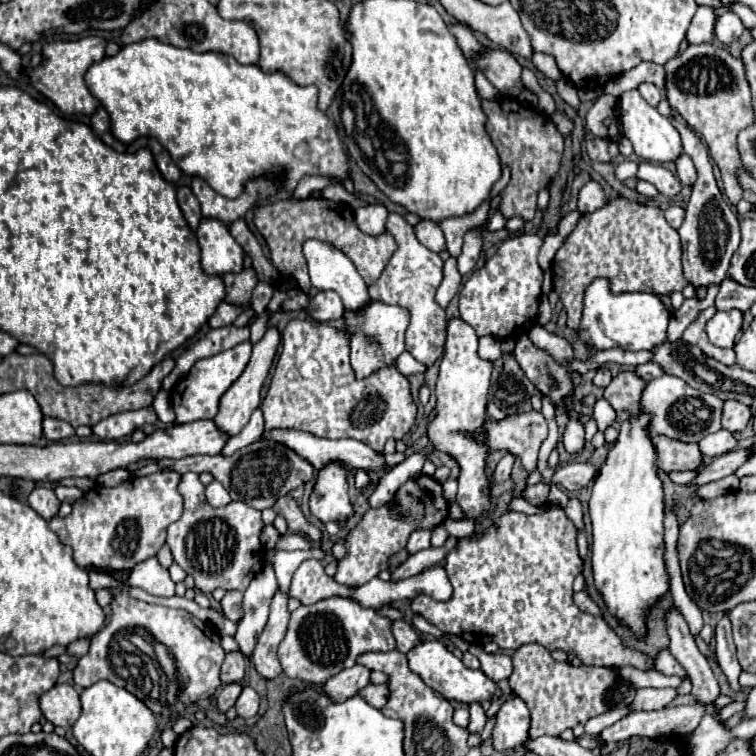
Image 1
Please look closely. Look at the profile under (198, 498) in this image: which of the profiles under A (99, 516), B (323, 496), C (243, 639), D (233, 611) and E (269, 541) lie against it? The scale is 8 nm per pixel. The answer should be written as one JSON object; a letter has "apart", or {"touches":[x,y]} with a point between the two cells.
{"A":{"touches":[181,512]},"B":"apart","C":{"touches":[253,577]},"D":{"touches":[234,589]},"E":{"touches":[260,538]}}

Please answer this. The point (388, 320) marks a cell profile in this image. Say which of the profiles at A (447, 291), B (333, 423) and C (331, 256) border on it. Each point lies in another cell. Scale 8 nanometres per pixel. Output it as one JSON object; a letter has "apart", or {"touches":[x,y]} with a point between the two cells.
{"A":"apart","B":{"touches":[352,365]},"C":{"touches":[360,311]}}

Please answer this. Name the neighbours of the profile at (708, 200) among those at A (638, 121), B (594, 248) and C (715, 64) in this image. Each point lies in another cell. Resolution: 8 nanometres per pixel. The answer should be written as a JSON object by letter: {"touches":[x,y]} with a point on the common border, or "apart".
{"A":{"touches":[677,131]},"B":{"touches":[681,256]},"C":{"touches":[693,130]}}

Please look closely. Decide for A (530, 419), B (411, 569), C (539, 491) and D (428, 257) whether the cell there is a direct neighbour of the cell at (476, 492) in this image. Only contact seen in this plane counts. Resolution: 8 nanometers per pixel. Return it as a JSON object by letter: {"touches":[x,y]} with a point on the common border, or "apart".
{"A":{"touches":[486,435]},"B":"apart","C":"apart","D":{"touches":[446,339]}}

